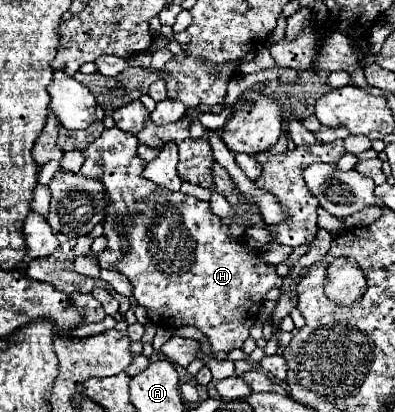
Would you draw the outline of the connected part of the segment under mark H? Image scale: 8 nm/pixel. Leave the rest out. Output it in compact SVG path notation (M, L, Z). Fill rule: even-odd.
M112 127L112 129L104 129L104 133L100 135L100 139L96 139L92 145L88 145L84 149L84 165L82 165L82 173L88 175L88 177L96 177L104 183L104 199L106 199L106 215L104 215L104 235L108 239L108 247L104 253L100 253L98 257L98 265L102 269L112 269L112 271L118 271L122 273L124 277L128 277L128 281L132 283L134 287L134 299L138 301L138 305L142 305L146 311L148 311L148 317L154 325L158 327L166 327L166 329L178 329L178 327L184 327L184 325L190 325L190 327L196 327L204 333L204 337L208 339L210 343L210 349L212 349L212 357L214 359L226 359L228 353L232 349L240 349L244 339L250 335L250 327L254 325L254 321L258 319L258 309L262 305L262 299L264 295L272 289L272 287L280 287L282 285L282 277L276 275L276 267L274 265L266 265L260 257L260 253L256 249L250 249L246 247L244 241L230 241L228 237L228 227L220 223L220 217L216 217L212 211L210 211L210 205L204 203L204 201L198 201L194 197L188 197L180 191L176 193L168 193L168 189L156 189L156 185L152 185L152 181L140 177L140 173L144 171L144 161L136 155L136 149L138 149L138 141L132 133L124 133L120 131L118 127Z

